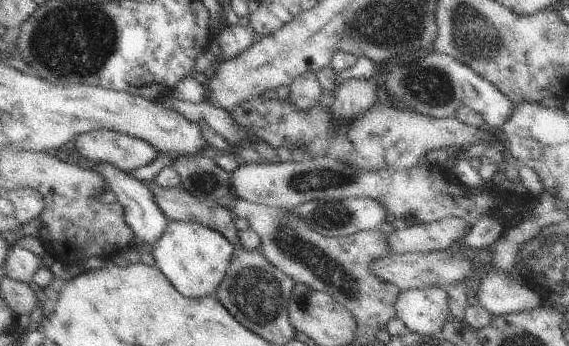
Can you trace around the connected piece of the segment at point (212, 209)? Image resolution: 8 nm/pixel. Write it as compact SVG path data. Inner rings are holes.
M144 180L143 184L150 188L154 203L160 207L169 221L196 222L219 231L235 249L239 244L239 231L234 226L232 211L210 200L199 200L184 188L163 188L154 180Z

